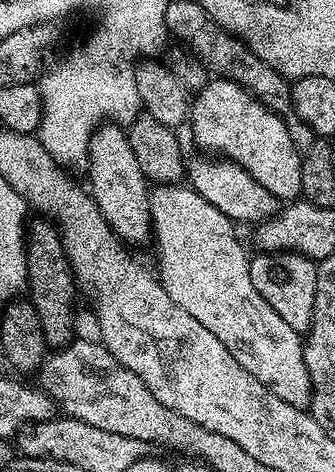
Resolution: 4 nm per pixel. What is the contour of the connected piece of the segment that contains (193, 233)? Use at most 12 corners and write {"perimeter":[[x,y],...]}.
{"perimeter":[[154,185],[167,296],[279,400],[313,401],[302,335],[251,284],[238,227]]}

